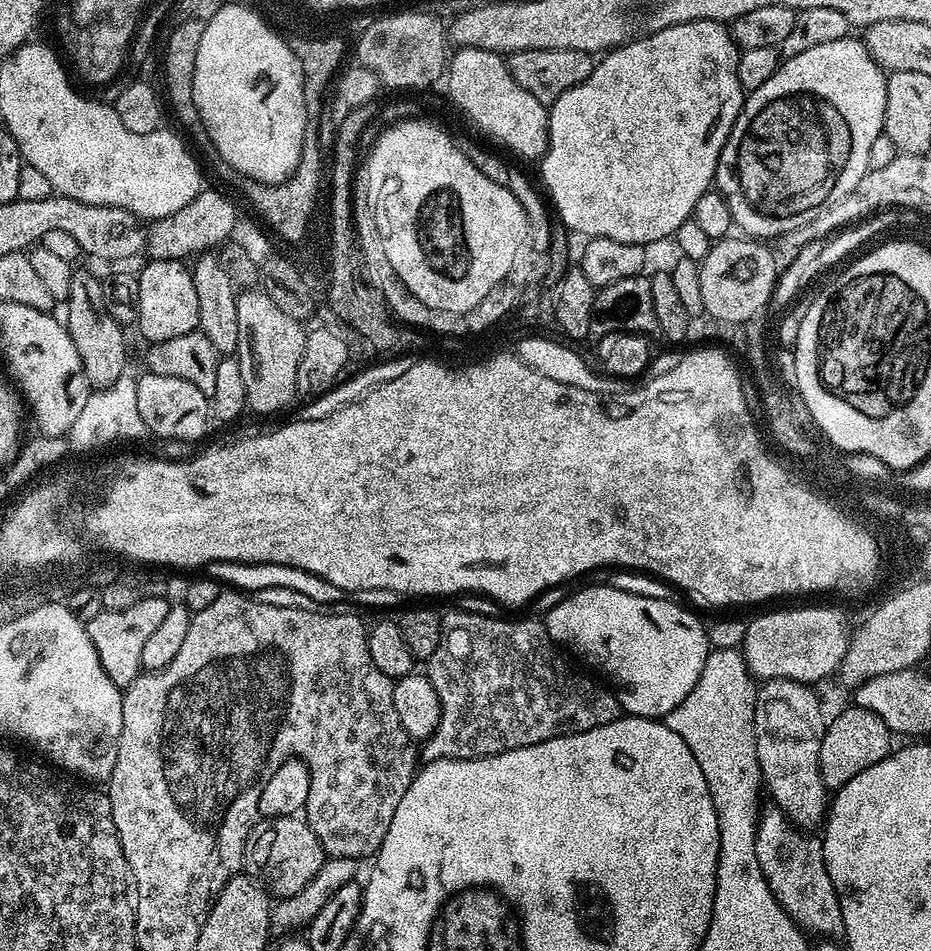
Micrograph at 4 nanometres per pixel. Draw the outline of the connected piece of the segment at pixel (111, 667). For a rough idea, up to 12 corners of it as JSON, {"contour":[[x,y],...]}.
{"contour":[[164,596],[104,608],[86,627],[121,690],[170,607]]}

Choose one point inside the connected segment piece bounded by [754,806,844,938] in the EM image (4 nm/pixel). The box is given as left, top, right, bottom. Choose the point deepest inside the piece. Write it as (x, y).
(792, 860)

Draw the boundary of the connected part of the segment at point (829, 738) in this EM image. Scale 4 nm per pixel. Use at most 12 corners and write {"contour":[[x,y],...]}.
{"contour":[[849,706],[825,727],[819,773],[845,785],[885,759],[892,733]]}

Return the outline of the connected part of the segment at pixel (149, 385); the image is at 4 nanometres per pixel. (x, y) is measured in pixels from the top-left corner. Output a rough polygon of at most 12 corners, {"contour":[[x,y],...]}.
{"contour":[[163,371],[137,379],[138,412],[161,441],[200,440],[209,397]]}

